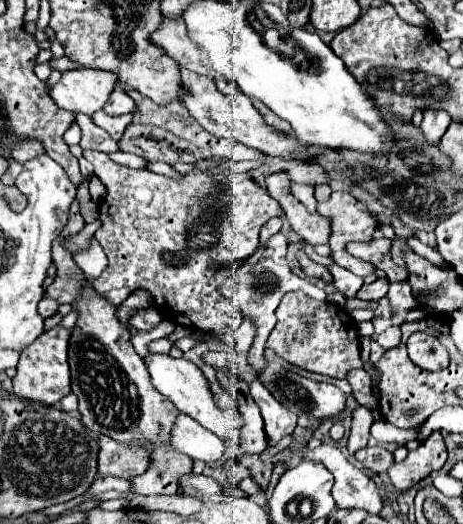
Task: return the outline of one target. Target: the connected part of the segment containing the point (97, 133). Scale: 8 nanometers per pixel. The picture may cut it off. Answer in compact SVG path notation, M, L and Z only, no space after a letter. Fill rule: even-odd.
M82 113L76 115L76 123L82 129L82 141L80 141L82 149L98 149L98 151L104 151L104 153L118 151L116 141L104 129L94 125L94 121L88 115L82 115Z

